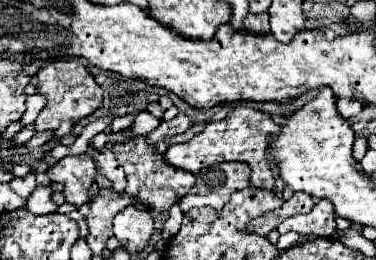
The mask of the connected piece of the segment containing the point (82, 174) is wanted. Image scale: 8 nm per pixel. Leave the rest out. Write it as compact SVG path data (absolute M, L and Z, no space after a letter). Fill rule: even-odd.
M86 154L64 156L54 166L44 172L52 182L60 182L64 186L62 194L68 204L82 206L90 202L90 184L96 176L94 160Z

